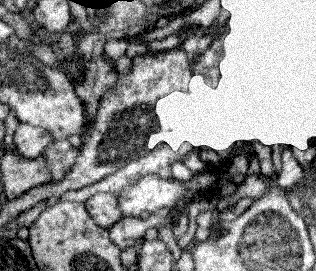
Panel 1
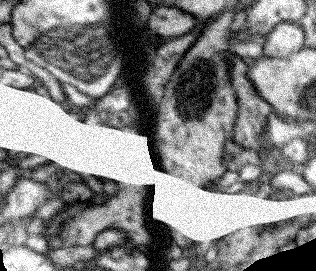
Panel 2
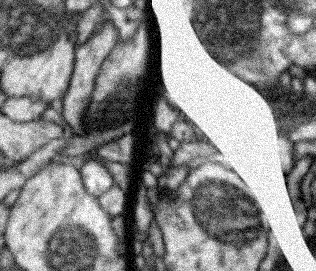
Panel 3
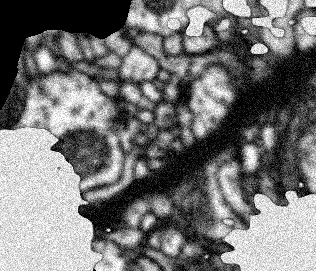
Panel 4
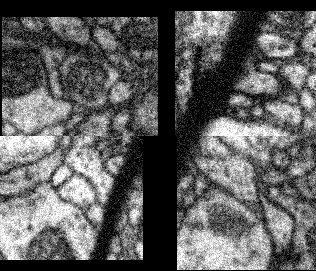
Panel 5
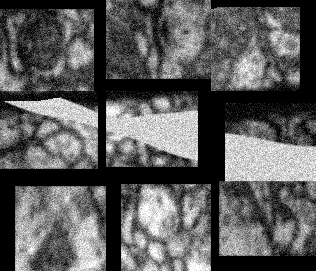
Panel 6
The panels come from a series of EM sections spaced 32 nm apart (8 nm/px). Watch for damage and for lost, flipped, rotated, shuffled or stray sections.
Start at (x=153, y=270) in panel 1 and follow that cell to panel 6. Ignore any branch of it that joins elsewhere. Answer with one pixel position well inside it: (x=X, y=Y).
(x=159, y=213)

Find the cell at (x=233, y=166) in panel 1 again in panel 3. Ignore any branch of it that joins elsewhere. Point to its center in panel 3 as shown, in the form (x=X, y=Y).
(x=183, y=134)

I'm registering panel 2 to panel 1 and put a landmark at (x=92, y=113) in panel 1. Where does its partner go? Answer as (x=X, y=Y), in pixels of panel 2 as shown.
(x=242, y=91)

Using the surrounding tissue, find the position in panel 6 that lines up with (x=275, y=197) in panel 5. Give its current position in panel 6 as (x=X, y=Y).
(x=286, y=196)

